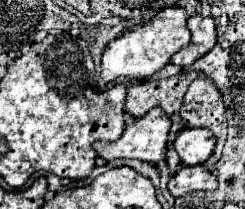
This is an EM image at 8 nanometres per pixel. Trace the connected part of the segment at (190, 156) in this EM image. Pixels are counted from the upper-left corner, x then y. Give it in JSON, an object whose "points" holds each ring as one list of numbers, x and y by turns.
{"points":[[182,129,174,141,180,161,188,167,202,165,214,151,216,137,208,129]]}

